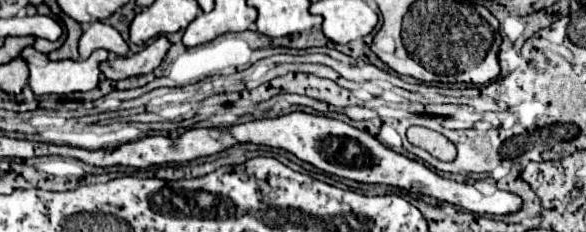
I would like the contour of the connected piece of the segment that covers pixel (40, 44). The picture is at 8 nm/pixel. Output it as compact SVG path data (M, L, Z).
M62 34L62 36L55 41L55 43L45 41L45 39L35 39L35 49L37 49L37 51L41 51L41 53L51 53L51 51L55 51L55 49L59 49L59 47L63 45L66 37L67 34Z

